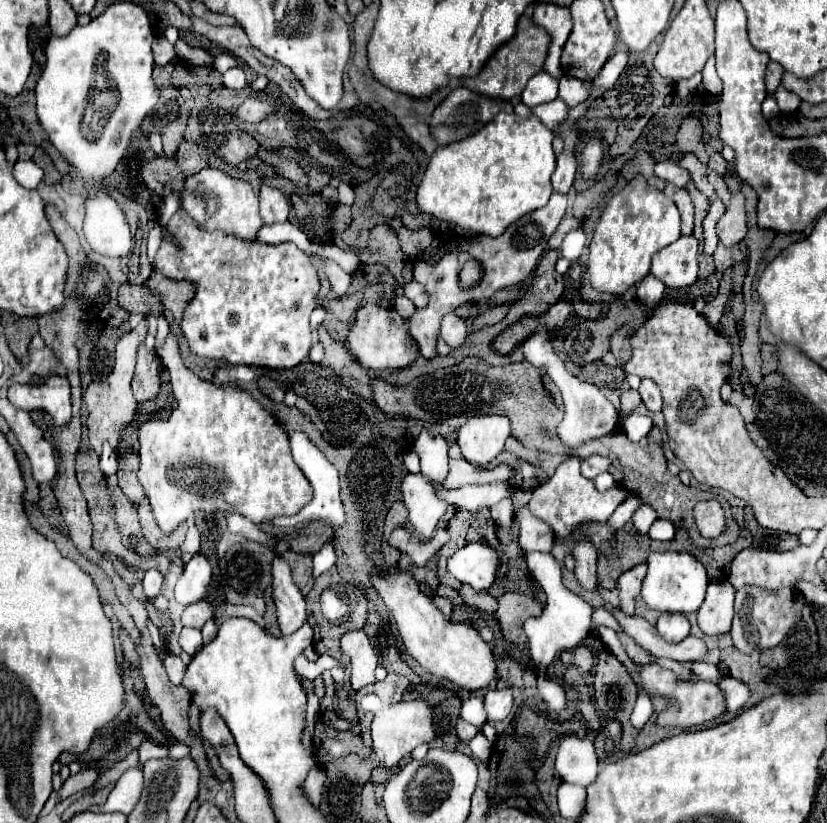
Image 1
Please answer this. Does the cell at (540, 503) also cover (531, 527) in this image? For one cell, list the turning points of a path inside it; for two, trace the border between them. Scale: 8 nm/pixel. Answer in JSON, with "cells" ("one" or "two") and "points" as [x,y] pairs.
{"cells":"two","points":[[528,505],[529,510],[534,514],[534,517],[540,518],[543,522],[546,522],[550,526],[550,529],[553,531],[555,539]]}

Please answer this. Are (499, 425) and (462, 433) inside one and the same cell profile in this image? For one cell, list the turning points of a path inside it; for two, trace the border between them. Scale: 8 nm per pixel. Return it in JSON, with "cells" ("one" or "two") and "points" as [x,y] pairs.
{"cells":"one","points":[[480,428]]}

